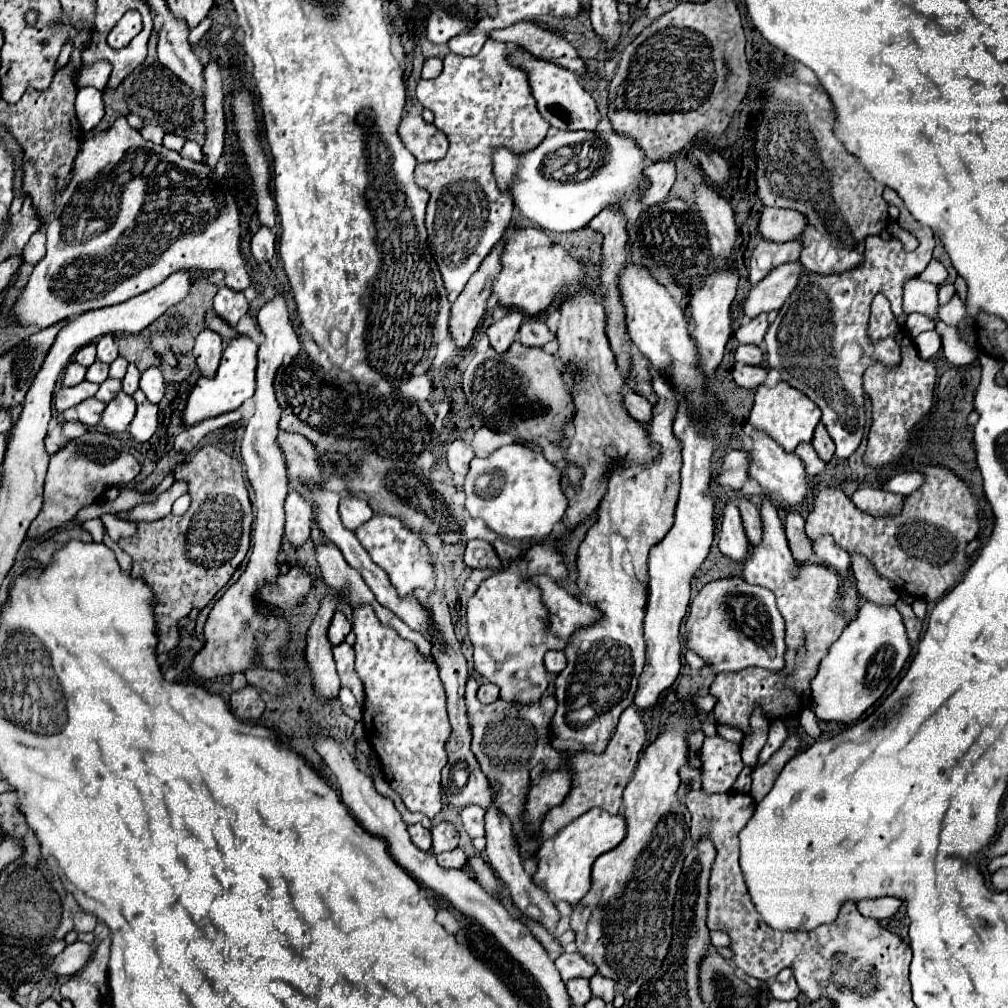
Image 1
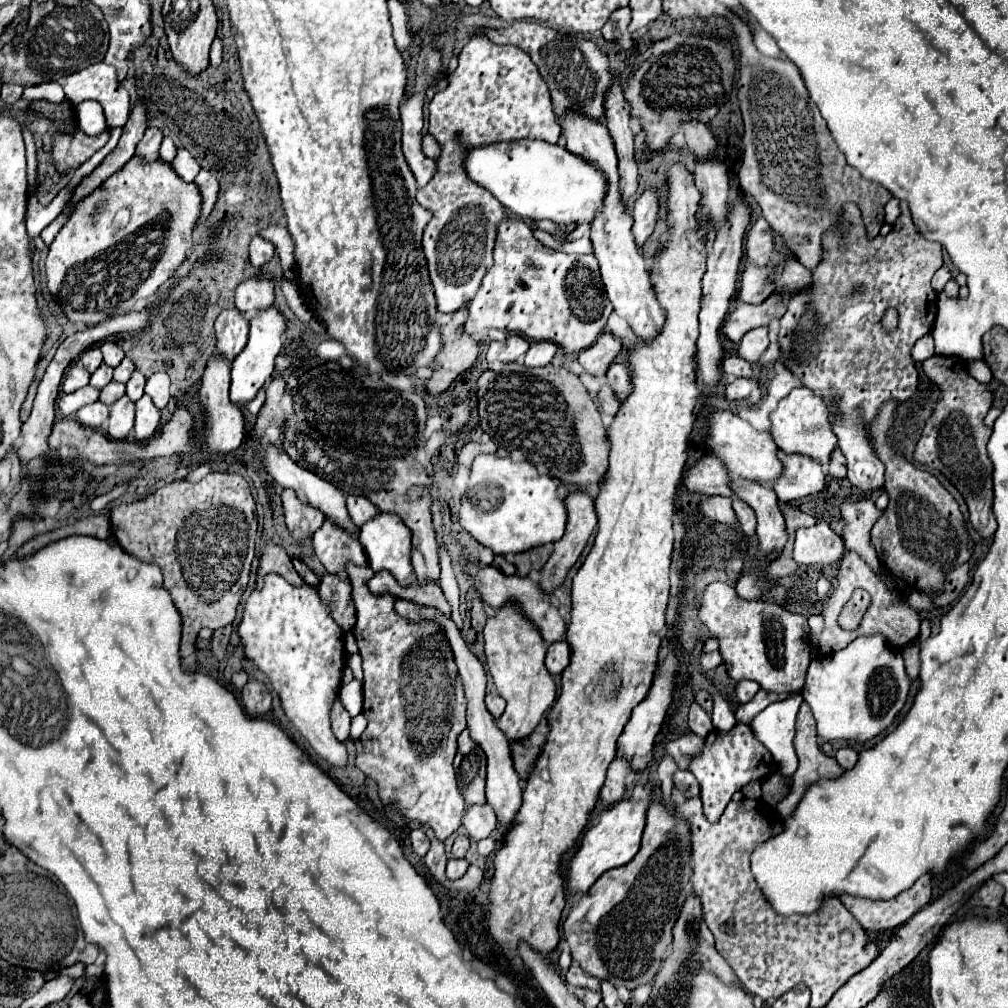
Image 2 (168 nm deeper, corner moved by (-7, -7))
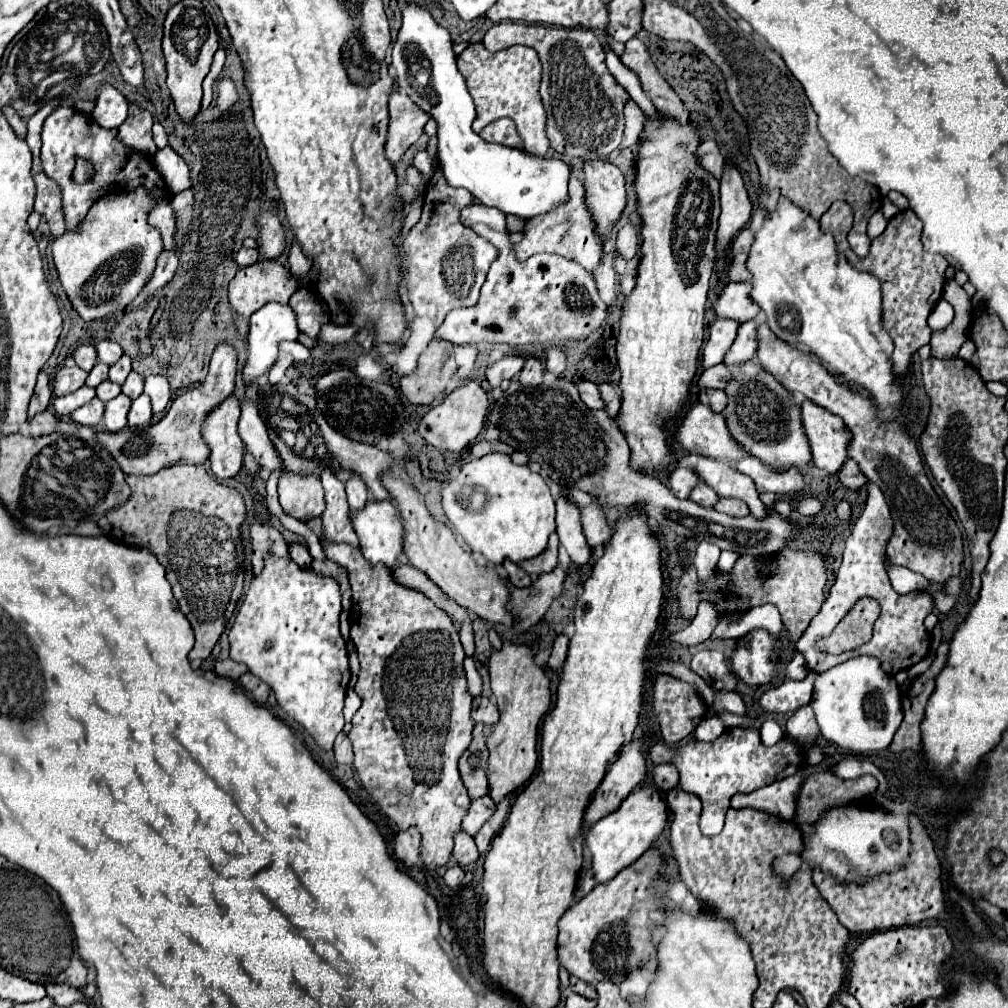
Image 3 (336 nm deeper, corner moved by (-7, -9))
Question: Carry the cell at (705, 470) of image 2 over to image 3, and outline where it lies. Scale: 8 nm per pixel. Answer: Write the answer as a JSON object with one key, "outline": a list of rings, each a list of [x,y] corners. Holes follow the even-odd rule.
{"outline":[[[675,468],[669,474],[669,488],[677,498],[689,498],[691,490],[699,484],[699,478],[695,478],[695,472],[691,468]]]}

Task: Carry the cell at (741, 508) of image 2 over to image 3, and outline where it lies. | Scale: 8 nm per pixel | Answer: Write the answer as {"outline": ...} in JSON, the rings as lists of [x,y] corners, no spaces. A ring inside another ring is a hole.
{"outline":[[[719,498],[719,502],[713,508],[719,510],[719,512],[725,512],[725,514],[731,514],[735,518],[741,518],[741,516],[747,516],[749,514],[747,504],[745,502],[739,502],[735,498]]]}

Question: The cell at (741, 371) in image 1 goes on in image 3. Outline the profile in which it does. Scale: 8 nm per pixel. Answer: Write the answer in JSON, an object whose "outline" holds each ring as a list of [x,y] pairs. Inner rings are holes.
{"outline":[[[707,390],[709,396],[709,406],[715,412],[721,412],[723,406],[727,404],[727,394],[723,394],[723,390]]]}

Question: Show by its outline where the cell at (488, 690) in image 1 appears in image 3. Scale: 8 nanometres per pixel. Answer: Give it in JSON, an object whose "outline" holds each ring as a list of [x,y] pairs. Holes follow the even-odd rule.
{"outline":[[[477,696],[477,698],[473,698],[471,718],[473,718],[473,722],[481,722],[485,726],[493,726],[499,720],[499,712],[497,712],[497,706],[489,698]]]}

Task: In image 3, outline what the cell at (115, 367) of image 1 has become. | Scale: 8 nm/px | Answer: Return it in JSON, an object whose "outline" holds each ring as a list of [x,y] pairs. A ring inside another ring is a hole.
{"outline":[[[123,354],[111,368],[109,368],[109,380],[115,384],[123,384],[127,374],[131,372],[131,358],[127,354]]]}

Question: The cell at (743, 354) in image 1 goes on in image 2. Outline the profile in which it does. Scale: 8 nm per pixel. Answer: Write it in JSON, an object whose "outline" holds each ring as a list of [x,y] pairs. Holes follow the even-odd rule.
{"outline":[[[733,354],[733,356],[727,356],[725,360],[723,360],[723,372],[727,374],[727,376],[743,376],[743,378],[751,378],[753,376],[753,370],[755,370],[755,366],[751,364],[751,362],[747,362],[745,358],[741,358],[741,356],[737,356],[737,354]]]}

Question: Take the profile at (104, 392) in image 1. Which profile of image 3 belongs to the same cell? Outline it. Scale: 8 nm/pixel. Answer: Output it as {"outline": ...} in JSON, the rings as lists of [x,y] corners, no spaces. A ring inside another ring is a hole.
{"outline":[[[105,380],[97,386],[97,398],[103,400],[103,402],[109,402],[111,398],[115,398],[117,394],[121,392],[121,386],[119,384],[113,384],[111,380]]]}

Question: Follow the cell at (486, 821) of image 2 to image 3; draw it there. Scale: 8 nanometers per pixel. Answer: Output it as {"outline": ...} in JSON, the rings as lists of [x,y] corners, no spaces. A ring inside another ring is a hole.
{"outline":[[[489,796],[473,800],[467,814],[463,816],[463,830],[467,830],[471,836],[475,836],[477,830],[491,818],[493,812],[495,812],[495,802],[491,802]]]}

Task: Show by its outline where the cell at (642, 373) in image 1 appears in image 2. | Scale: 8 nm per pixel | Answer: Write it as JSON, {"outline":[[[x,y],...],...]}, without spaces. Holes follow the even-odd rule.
{"outline":[[[611,364],[607,370],[607,380],[613,388],[613,392],[625,400],[631,394],[631,368],[629,364]]]}

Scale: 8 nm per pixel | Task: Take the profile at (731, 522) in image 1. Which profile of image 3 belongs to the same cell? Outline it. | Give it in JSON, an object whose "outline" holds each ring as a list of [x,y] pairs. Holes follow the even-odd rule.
{"outline":[[[699,482],[699,486],[695,486],[695,490],[691,490],[691,496],[689,500],[697,502],[699,506],[707,506],[707,508],[713,508],[713,504],[719,500],[719,496],[703,482]]]}

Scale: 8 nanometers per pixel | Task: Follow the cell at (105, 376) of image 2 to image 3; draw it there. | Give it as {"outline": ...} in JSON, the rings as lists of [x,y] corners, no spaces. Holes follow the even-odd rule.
{"outline":[[[97,362],[95,366],[93,366],[93,370],[89,372],[89,376],[87,376],[87,386],[99,386],[103,380],[107,380],[107,372],[109,372],[109,366],[107,364],[103,364],[103,362]]]}

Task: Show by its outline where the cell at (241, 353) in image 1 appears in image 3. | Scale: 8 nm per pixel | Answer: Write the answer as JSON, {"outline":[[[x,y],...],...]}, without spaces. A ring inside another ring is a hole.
{"outline":[[[269,302],[251,314],[249,328],[249,360],[243,370],[245,382],[263,376],[275,362],[281,340],[297,340],[299,330],[295,326],[295,314],[291,308],[279,302]]]}

